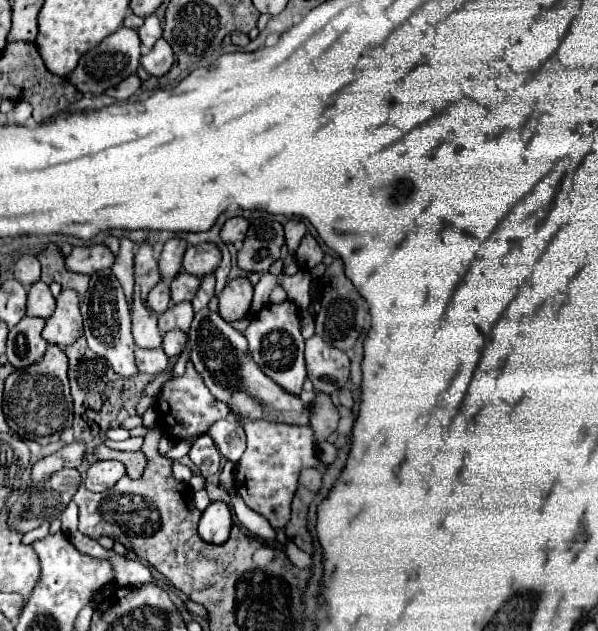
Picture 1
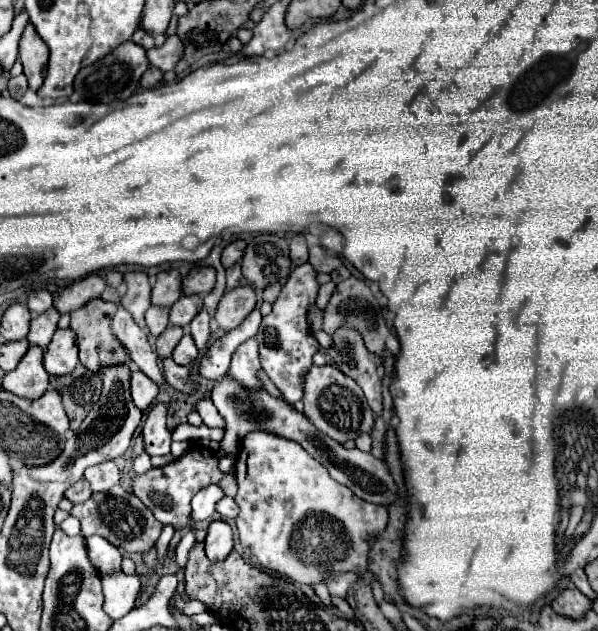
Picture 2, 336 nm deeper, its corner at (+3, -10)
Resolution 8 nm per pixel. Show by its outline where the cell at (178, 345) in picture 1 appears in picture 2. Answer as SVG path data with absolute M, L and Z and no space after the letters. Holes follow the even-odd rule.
M185 331L183 339L179 341L179 345L173 351L173 361L179 365L191 365L197 359L197 355L199 355L199 351L197 351L191 335Z

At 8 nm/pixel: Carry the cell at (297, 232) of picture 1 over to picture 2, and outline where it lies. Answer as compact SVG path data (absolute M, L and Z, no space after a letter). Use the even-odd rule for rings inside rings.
M295 235L291 239L289 247L291 247L291 261L293 261L293 265L307 263L309 253L307 253L307 243L305 243L305 237L303 235Z

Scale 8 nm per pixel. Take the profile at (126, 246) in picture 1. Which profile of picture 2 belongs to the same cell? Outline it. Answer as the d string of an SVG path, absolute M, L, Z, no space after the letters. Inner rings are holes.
M119 305L115 317L113 317L113 327L115 327L115 335L121 339L121 343L125 345L127 351L131 351L131 359L137 363L137 367L155 383L163 383L163 369L159 365L157 355L153 353L153 347L147 339L147 333L137 327L137 323L131 319L131 315Z

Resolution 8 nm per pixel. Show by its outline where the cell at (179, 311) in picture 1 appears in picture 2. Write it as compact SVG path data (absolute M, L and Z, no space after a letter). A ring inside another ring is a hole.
M167 327L167 331L163 335L159 335L157 341L155 341L155 351L157 351L159 359L171 357L171 353L173 353L173 349L179 343L181 337L183 337L183 329L181 327Z

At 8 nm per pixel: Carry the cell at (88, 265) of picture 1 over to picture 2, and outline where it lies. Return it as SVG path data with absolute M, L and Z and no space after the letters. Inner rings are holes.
M89 275L87 279L75 281L63 289L59 289L53 299L53 307L63 315L63 313L71 313L77 311L81 307L85 307L91 299L101 297L101 293L105 291L105 279L101 279L99 275Z

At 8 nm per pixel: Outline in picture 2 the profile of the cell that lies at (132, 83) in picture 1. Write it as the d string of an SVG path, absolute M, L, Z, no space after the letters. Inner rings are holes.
M149 67L149 69L143 73L139 85L141 85L143 89L151 89L151 87L155 87L161 79L163 79L163 73L161 73L159 69L155 69L155 67Z

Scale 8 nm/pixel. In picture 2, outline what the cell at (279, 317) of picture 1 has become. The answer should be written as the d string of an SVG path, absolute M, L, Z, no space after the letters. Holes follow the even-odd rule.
M305 263L295 267L289 279L283 283L281 293L277 301L273 303L271 315L263 317L263 323L257 331L261 365L267 377L283 393L289 405L297 403L303 397L303 379L313 365L313 355L319 351L319 343L307 325L307 311L311 305L315 305L317 291L319 291L319 283L317 283L317 271L313 269L313 265Z

